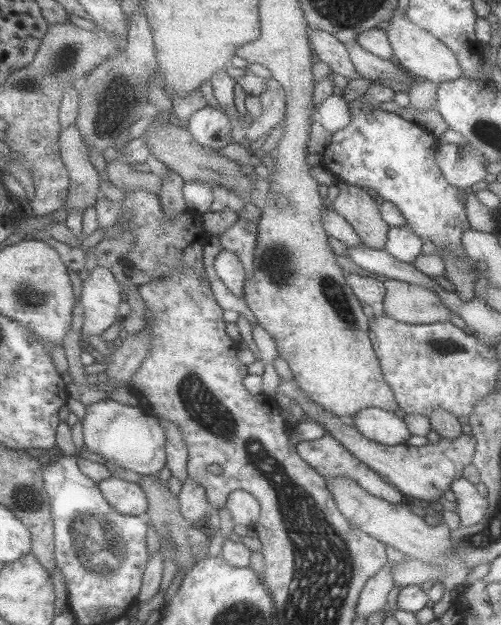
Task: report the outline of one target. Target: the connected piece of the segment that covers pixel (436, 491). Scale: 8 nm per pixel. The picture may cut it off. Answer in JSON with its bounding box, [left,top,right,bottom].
[277,378,476,503]

